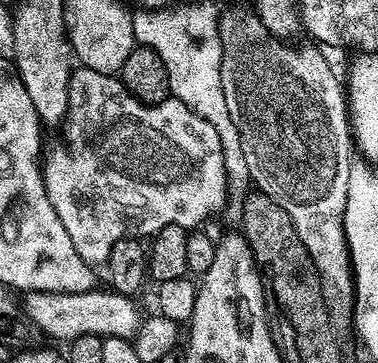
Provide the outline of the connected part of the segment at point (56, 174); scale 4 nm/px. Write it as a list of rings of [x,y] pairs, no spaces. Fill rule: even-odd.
[[[78,66],[70,74],[65,128],[66,144],[54,144],[51,148],[49,145],[41,157],[42,177],[48,200],[52,202],[52,210],[56,210],[56,218],[60,218],[64,230],[68,230],[68,238],[72,238],[72,246],[76,246],[76,254],[80,254],[80,258],[84,258],[84,262],[88,266],[105,265],[108,254],[112,254],[112,246],[116,246],[116,242],[121,240],[130,237],[150,238],[164,226],[173,224],[187,230],[197,229],[213,212],[220,211],[226,204],[228,177],[224,166],[224,150],[220,146],[220,134],[216,134],[212,122],[204,122],[204,118],[200,118],[191,108],[184,106],[184,102],[171,98],[162,100],[159,104],[146,104],[142,100],[137,100],[122,85],[121,79],[117,75],[100,74],[96,70]]]

